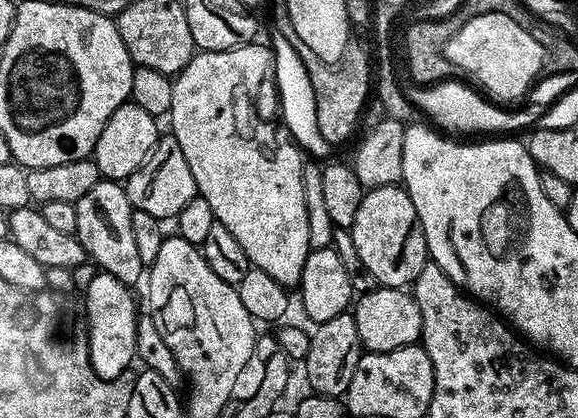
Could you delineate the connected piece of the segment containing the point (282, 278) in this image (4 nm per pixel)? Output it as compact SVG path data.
M256 45L195 53L173 79L168 121L174 129L172 137L180 144L188 168L192 168L198 194L212 204L215 222L224 224L240 240L240 248L244 248L253 269L268 272L281 286L294 288L302 279L304 260L311 252L302 179L304 154L280 117L273 49Z

